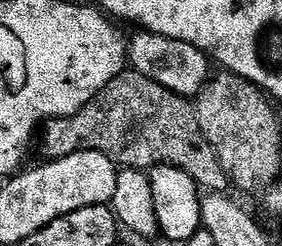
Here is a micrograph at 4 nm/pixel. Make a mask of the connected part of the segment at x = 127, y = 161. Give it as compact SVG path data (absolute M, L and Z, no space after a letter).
M135 71L118 74L77 113L47 122L39 134L38 149L39 145L45 162L82 151L98 151L125 169L149 171L157 165L180 168L208 193L224 193L230 185L214 147L198 123L195 104Z

